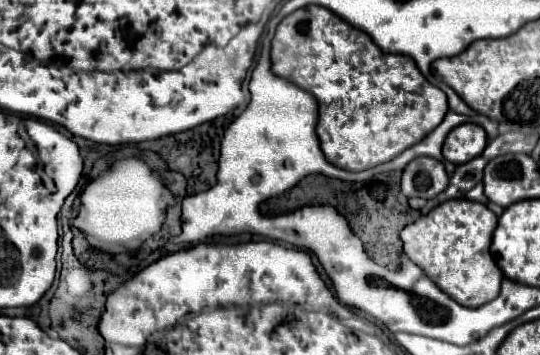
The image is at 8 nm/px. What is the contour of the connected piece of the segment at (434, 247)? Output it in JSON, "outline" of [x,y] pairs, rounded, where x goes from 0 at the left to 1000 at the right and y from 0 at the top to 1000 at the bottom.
{"outline":[[[852,558],[830,563],[796,592],[774,625],[756,631],[741,654],[741,670],[748,682],[748,715],[774,744],[785,772],[815,806],[815,817],[856,862],[885,868],[926,823],[930,761],[919,749],[907,710],[907,676],[919,631],[922,608],[896,575]]]}

